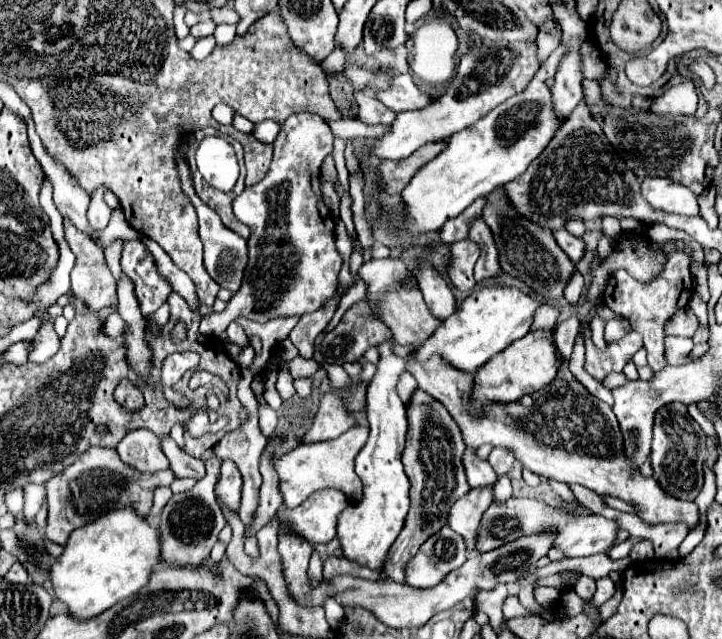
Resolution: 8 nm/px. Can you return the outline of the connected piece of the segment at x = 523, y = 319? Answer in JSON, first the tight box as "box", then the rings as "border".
{"box":[414,287,540,373],"border":[[[478,287],[460,303],[454,315],[438,325],[438,329],[416,349],[414,355],[420,363],[428,361],[432,355],[440,355],[446,365],[464,373],[476,373],[488,359],[528,333],[532,313],[538,309],[538,305],[540,303],[536,299],[520,293],[514,287]]]}

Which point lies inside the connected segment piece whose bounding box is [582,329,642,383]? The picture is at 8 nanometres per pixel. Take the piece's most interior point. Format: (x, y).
(598, 363)

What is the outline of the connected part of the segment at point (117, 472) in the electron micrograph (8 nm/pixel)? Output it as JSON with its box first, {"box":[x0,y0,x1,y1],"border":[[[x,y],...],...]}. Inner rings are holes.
{"box":[46,447,174,545],"border":[[[90,447],[84,451],[74,465],[64,469],[46,483],[48,489],[48,519],[46,519],[46,539],[58,545],[68,541],[70,533],[86,523],[92,523],[102,513],[120,507],[132,507],[138,515],[146,515],[152,507],[154,489],[160,485],[170,485],[174,475],[170,469],[156,473],[140,473],[134,467],[120,461],[116,449]]]}

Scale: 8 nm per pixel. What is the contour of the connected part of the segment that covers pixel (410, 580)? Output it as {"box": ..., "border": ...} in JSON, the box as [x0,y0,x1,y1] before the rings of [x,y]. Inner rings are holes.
{"box":[406,525,466,589],"border":[[[446,525],[436,537],[430,537],[408,563],[406,583],[416,589],[434,587],[466,561],[466,553],[464,539]]]}

